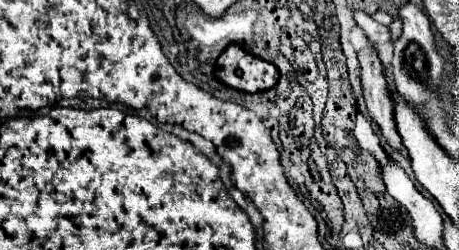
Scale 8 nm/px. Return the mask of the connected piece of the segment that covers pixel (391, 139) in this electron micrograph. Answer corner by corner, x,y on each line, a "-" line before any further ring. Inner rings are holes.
370,45
358,53
360,67
362,67
362,91
364,91
364,101
368,107
370,117
378,123
382,135
386,137
386,143
394,147
396,151
402,151
402,141
400,135
396,133
396,123
392,117
392,97
388,93
388,81
384,77
382,63
378,59
376,49

